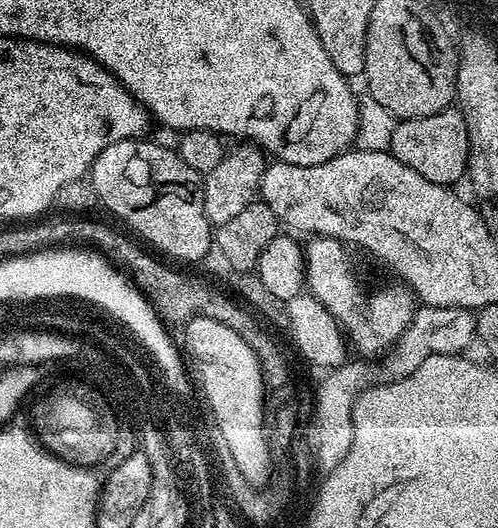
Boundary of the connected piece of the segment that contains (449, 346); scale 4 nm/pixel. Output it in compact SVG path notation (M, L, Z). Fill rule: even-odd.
M423 305L416 310L413 321L405 329L395 346L382 356L379 367L383 383L396 383L413 373L421 361L430 355L463 355L470 343L476 342L475 316L468 308L450 305Z

